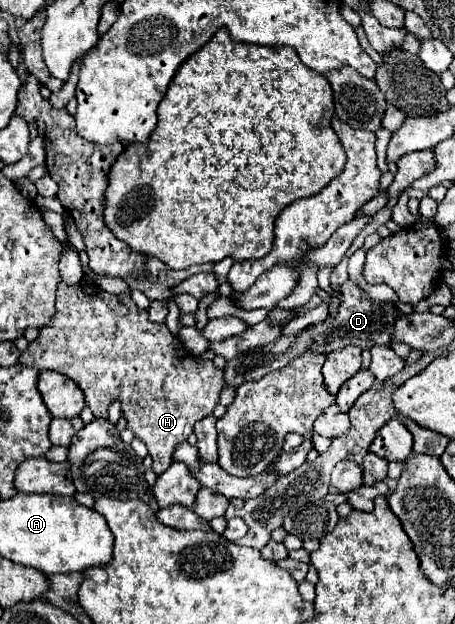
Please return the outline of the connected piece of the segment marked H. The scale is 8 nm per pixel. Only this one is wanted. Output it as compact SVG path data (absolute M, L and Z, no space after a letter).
M86 279L78 285L58 285L54 317L40 329L40 337L26 347L18 363L32 369L36 367L38 371L50 369L68 375L82 389L86 405L92 409L94 417L108 417L108 405L112 399L120 399L128 427L146 443L154 459L152 469L156 475L164 473L174 463L174 449L188 439L194 423L212 415L218 405L220 391L224 389L222 369L218 369L212 361L196 363L196 357L184 349L182 341L172 335L166 325L152 323L148 313L140 309L128 293L110 295Z

